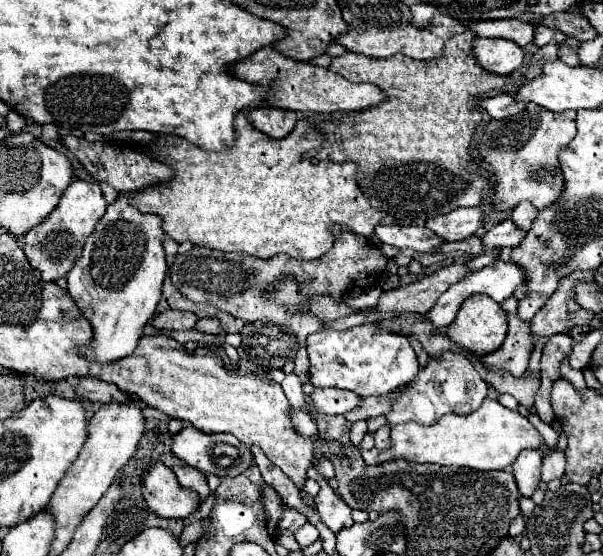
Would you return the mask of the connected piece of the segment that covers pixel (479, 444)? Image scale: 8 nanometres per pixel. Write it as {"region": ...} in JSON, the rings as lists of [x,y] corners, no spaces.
{"region":[[[487,397],[483,405],[469,415],[449,413],[439,419],[435,425],[419,425],[419,423],[403,423],[391,427],[391,449],[387,451],[361,451],[365,465],[379,465],[389,459],[409,459],[415,463],[437,463],[447,467],[469,467],[479,471],[505,469],[513,465],[517,455],[523,449],[541,449],[545,445],[539,431],[527,421],[527,417],[519,415],[503,407],[497,399]]]}

